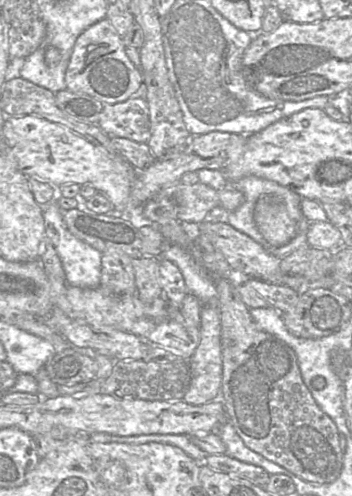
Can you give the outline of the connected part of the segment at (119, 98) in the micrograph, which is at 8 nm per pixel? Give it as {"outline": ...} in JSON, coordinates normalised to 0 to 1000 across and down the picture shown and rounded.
{"outline":[[[298,36],[241,58],[216,79],[185,147],[188,179],[256,192],[295,210],[347,206],[406,183],[398,139],[386,137],[355,107],[347,75]]]}

